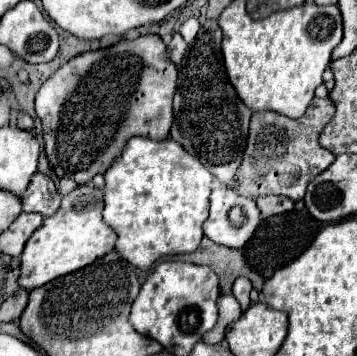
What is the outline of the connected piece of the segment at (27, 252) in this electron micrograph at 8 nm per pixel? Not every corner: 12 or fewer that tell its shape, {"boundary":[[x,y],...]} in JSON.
{"boundary":[[103,192],[63,196],[27,240],[17,284],[33,290],[113,250]]}

